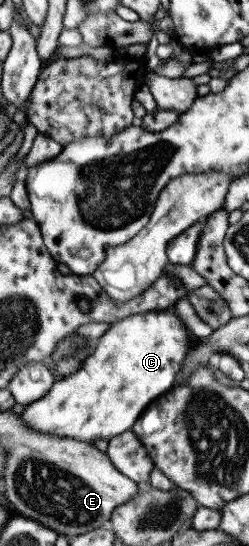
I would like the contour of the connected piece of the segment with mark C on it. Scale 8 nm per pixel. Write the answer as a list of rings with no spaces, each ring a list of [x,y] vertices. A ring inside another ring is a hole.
[[[159,309],[145,313],[131,314],[125,318],[119,318],[119,320],[116,319],[115,322],[109,323],[109,328],[97,339],[93,353],[89,353],[89,357],[83,361],[83,365],[79,367],[77,372],[71,373],[68,377],[57,379],[45,396],[25,406],[24,411],[19,414],[20,419],[22,419],[29,428],[33,428],[33,430],[50,433],[50,435],[54,435],[54,437],[71,437],[72,439],[77,439],[78,441],[83,441],[88,444],[99,439],[108,441],[113,437],[119,436],[120,433],[126,432],[133,426],[133,423],[140,417],[140,414],[147,408],[147,405],[149,405],[151,401],[154,401],[159,395],[168,392],[174,385],[174,382],[177,380],[179,367],[181,367],[181,363],[183,363],[183,359],[185,359],[185,355],[187,354],[185,353],[185,349],[190,349],[196,342],[196,339],[187,329],[187,326],[179,319],[179,316],[171,314],[169,310]]]

